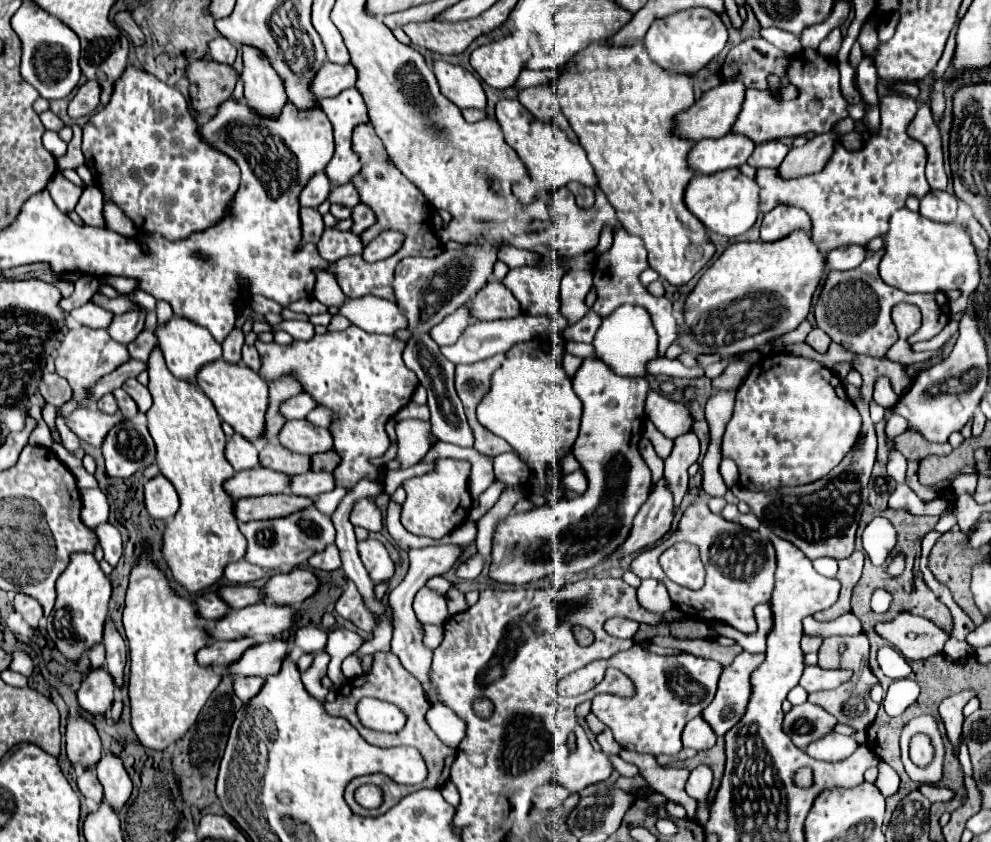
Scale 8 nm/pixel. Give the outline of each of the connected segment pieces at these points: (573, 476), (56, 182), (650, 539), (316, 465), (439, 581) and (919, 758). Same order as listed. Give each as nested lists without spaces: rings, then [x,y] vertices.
[[[575,470],[575,472],[567,474],[567,476],[563,476],[563,486],[567,490],[575,490],[577,494],[583,494],[585,488],[587,488],[587,478],[585,478],[585,474],[581,470]]]
[[[55,172],[55,176],[47,184],[47,190],[49,190],[53,202],[57,204],[57,208],[65,214],[75,210],[75,204],[81,196],[81,188],[75,186],[73,182],[69,182],[61,172]]]
[[[661,478],[653,494],[635,516],[627,540],[615,552],[611,552],[611,558],[625,558],[659,542],[671,528],[671,510],[671,492],[667,490],[665,478]]]
[[[329,450],[329,452],[323,452],[323,454],[315,454],[311,456],[313,464],[311,464],[311,470],[315,472],[333,472],[337,466],[339,466],[339,454]]]
[[[435,576],[435,578],[431,578],[431,580],[427,582],[427,588],[433,590],[433,592],[437,592],[437,594],[441,594],[441,596],[445,596],[447,590],[451,588],[451,582],[445,580],[443,576]]]
[[[917,733],[911,738],[909,744],[909,758],[913,760],[913,764],[917,764],[919,768],[925,768],[931,760],[933,760],[933,746],[930,738],[924,733]]]

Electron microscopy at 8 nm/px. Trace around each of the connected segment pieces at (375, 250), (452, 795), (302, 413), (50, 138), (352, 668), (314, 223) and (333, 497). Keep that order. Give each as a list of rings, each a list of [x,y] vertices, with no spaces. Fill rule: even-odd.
[[[383,230],[379,236],[375,236],[375,240],[371,240],[371,244],[365,246],[363,260],[377,262],[389,258],[401,248],[401,244],[403,244],[403,234],[399,230]]]
[[[447,782],[447,784],[443,784],[443,788],[439,788],[439,790],[441,790],[443,798],[445,798],[445,800],[447,800],[451,806],[457,806],[457,804],[459,804],[459,792],[457,792],[455,784]]]
[[[301,392],[299,396],[293,396],[293,398],[285,400],[281,404],[281,412],[287,420],[297,420],[297,418],[305,418],[315,406],[317,404],[315,404],[313,396],[309,396],[309,392]]]
[[[47,130],[45,134],[43,134],[43,146],[57,158],[57,156],[63,156],[65,152],[67,152],[67,144],[59,138],[59,134],[57,132],[51,132],[51,130]]]
[[[351,654],[351,656],[347,656],[347,658],[343,660],[343,674],[345,674],[347,678],[357,678],[357,676],[363,674],[361,660],[359,660],[355,654]]]
[[[301,208],[301,224],[303,224],[303,240],[317,244],[325,230],[321,214],[311,208]]]
[[[337,487],[331,492],[321,494],[318,499],[314,501],[314,506],[324,514],[331,516],[345,494],[346,490],[344,488]]]

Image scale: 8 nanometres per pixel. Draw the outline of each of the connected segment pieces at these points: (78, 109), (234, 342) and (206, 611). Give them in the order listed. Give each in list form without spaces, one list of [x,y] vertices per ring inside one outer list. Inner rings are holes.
[[[95,80],[85,82],[77,90],[75,98],[69,104],[69,116],[79,118],[79,116],[93,114],[97,110],[97,106],[99,106],[99,94],[101,94],[101,88],[99,88],[99,84]]]
[[[233,330],[223,342],[223,360],[231,364],[241,362],[241,348],[243,348],[243,332]]]
[[[205,592],[203,596],[197,598],[197,604],[199,604],[199,614],[203,620],[219,620],[231,610],[229,604],[221,600],[217,592]]]

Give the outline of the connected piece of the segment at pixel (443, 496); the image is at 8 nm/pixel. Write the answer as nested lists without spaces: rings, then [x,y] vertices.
[[[439,458],[435,460],[435,468],[423,476],[415,476],[403,482],[403,488],[407,492],[407,500],[401,510],[401,524],[417,536],[429,536],[433,540],[439,540],[447,534],[451,534],[455,528],[459,528],[465,518],[469,516],[473,498],[467,488],[471,464],[465,460],[453,460],[453,458]]]

